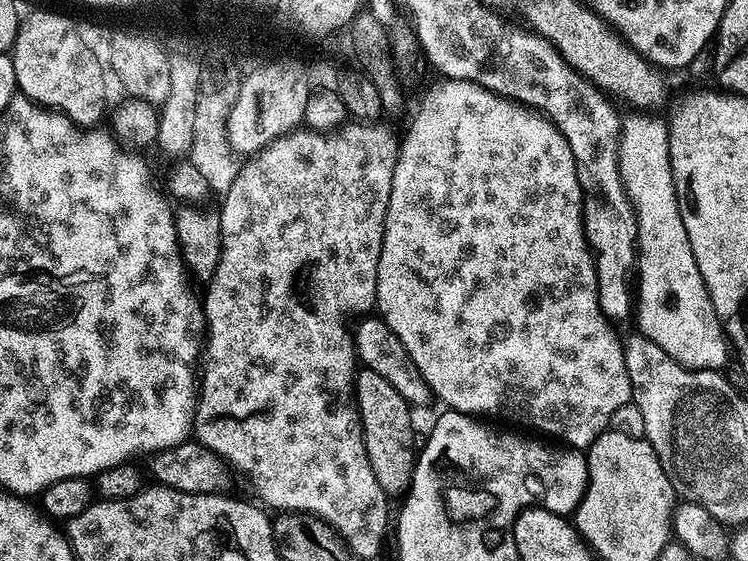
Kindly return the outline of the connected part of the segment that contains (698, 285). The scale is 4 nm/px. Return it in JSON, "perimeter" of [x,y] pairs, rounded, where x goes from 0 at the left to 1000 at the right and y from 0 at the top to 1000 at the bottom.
{"perimeter":[[[864,203],[840,205],[845,207],[833,209],[829,232],[829,316],[850,376],[853,403],[853,554],[848,570],[856,576],[854,597],[885,617],[914,656],[967,658],[976,642],[976,608],[968,597],[955,538],[949,538],[944,503],[933,488],[917,403],[912,403],[896,296],[892,219]]]}

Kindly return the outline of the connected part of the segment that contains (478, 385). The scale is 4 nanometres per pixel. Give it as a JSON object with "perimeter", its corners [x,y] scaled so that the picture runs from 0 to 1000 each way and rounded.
{"perimeter":[[[594,139],[594,141],[590,141],[590,143],[588,143],[588,144],[587,144],[587,146],[588,146],[588,148],[590,148],[590,150],[583,150],[583,152],[580,152],[580,153],[579,153],[579,157],[578,157],[578,159],[575,159],[575,160],[574,160],[574,164],[572,164],[572,166],[570,166],[570,168],[568,168],[568,171],[567,171],[567,180],[564,180],[564,182],[563,182],[563,185],[561,185],[561,194],[559,194],[559,196],[557,196],[557,200],[556,200],[556,201],[553,201],[553,203],[552,203],[552,207],[551,207],[551,223],[548,223],[548,225],[547,225],[547,228],[545,228],[545,239],[544,239],[544,241],[543,241],[543,242],[541,242],[541,246],[540,246],[540,242],[539,242],[539,246],[537,246],[537,255],[536,255],[536,257],[535,257],[535,258],[533,258],[533,262],[535,262],[535,278],[533,278],[533,280],[531,280],[531,283],[529,283],[529,294],[528,294],[528,296],[527,296],[527,324],[525,324],[525,326],[524,326],[524,330],[523,330],[523,332],[521,332],[521,367],[520,367],[520,369],[519,369],[519,373],[517,373],[517,374],[516,374],[516,396],[515,396],[515,398],[513,398],[513,430],[512,430],[512,431],[511,431],[511,453],[509,453],[509,455],[508,455],[508,458],[507,458],[507,460],[505,460],[505,481],[504,481],[504,483],[503,483],[503,547],[501,547],[501,554],[503,554],[503,556],[504,556],[504,558],[505,558],[505,561],[507,561],[507,565],[508,565],[508,569],[509,569],[509,570],[513,570],[513,572],[515,572],[515,574],[516,574],[516,581],[521,581],[521,588],[527,588],[527,595],[532,595],[532,610],[537,610],[537,617],[543,617],[543,631],[544,631],[544,633],[545,633],[545,636],[547,636],[547,638],[548,638],[548,640],[551,640],[551,643],[552,643],[552,645],[553,645],[553,652],[555,652],[555,654],[556,654],[556,658],[557,658],[557,660],[559,660],[559,667],[564,667],[564,674],[566,674],[566,676],[567,676],[567,677],[568,677],[568,679],[570,679],[570,683],[571,683],[571,684],[572,684],[572,693],[575,693],[575,695],[576,695],[576,697],[578,697],[578,702],[579,702],[579,708],[582,708],[582,711],[583,711],[583,713],[584,713],[584,715],[586,715],[586,713],[587,713],[587,711],[588,711],[588,713],[590,713],[590,717],[591,717],[591,718],[594,718],[594,724],[598,724],[598,725],[599,725],[599,727],[600,727],[600,729],[603,729],[603,733],[606,733],[606,734],[618,734],[618,736],[622,736],[622,738],[624,738],[624,740],[627,740],[627,742],[635,742],[635,743],[638,743],[638,745],[654,745],[654,743],[652,743],[652,742],[663,742],[663,740],[666,740],[666,738],[667,738],[667,734],[668,734],[668,733],[671,733],[671,731],[672,731],[672,727],[674,727],[674,734],[675,734],[675,738],[676,738],[676,740],[679,740],[679,742],[680,742],[680,745],[682,745],[682,747],[684,747],[684,749],[697,749],[697,752],[698,752],[698,754],[701,754],[701,756],[707,756],[707,759],[709,759],[709,761],[711,761],[711,763],[718,763],[718,766],[719,766],[719,768],[722,768],[722,770],[729,770],[729,774],[727,774],[727,772],[722,772],[722,774],[726,774],[726,775],[727,775],[727,777],[729,777],[729,779],[733,779],[733,777],[745,777],[745,781],[746,781],[746,783],[749,783],[749,784],[745,784],[745,786],[749,786],[749,788],[753,788],[753,790],[754,790],[754,791],[755,791],[755,793],[758,793],[758,797],[762,797],[762,799],[769,799],[769,800],[771,800],[771,802],[785,802],[785,799],[787,799],[787,795],[790,795],[790,791],[791,791],[791,790],[794,790],[794,786],[795,786],[795,784],[797,784],[797,783],[799,783],[799,779],[802,779],[802,777],[803,777],[803,774],[805,774],[805,772],[807,772],[807,768],[809,768],[809,766],[810,766],[810,765],[811,765],[811,763],[813,763],[813,761],[814,761],[814,758],[817,758],[817,756],[818,756],[818,754],[820,754],[820,752],[817,752],[817,749],[818,749],[818,747],[821,747],[821,745],[822,745],[822,742],[824,742],[824,733],[826,733],[826,731],[828,731],[828,727],[834,727],[834,725],[837,725],[837,724],[838,724],[838,725],[841,725],[841,720],[842,720],[842,715],[844,715],[844,709],[845,709],[845,690],[844,690],[844,688],[842,688],[842,667],[841,667],[841,665],[840,665],[840,661],[838,661],[838,660],[837,660],[837,638],[836,638],[836,636],[834,636],[834,617],[833,617],[833,611],[832,611],[832,606],[830,606],[830,601],[828,601],[828,602],[826,602],[826,601],[824,601],[824,592],[822,592],[822,588],[821,588],[821,586],[818,586],[818,585],[822,585],[822,583],[820,583],[820,579],[818,579],[818,578],[817,578],[817,576],[816,576],[816,574],[814,574],[814,572],[813,572],[813,570],[811,570],[811,569],[810,569],[810,567],[809,567],[809,565],[807,565],[807,561],[806,561],[806,560],[805,560],[805,553],[803,553],[803,551],[802,551],[802,540],[801,540],[801,538],[799,538],[799,503],[798,503],[798,501],[797,501],[797,465],[795,465],[795,463],[793,463],[793,462],[791,462],[791,446],[790,446],[790,442],[787,442],[787,440],[786,440],[786,422],[785,422],[785,419],[783,419],[783,408],[782,408],[782,405],[781,405],[781,387],[779,387],[779,383],[778,383],[778,380],[779,380],[779,378],[781,378],[781,376],[782,376],[782,371],[783,371],[783,365],[781,365],[781,342],[779,342],[779,339],[778,339],[778,337],[775,337],[775,328],[777,328],[777,330],[778,330],[778,316],[777,316],[777,312],[775,312],[775,308],[774,308],[774,305],[773,305],[773,301],[771,301],[771,296],[770,296],[770,283],[769,283],[769,282],[767,282],[767,275],[766,275],[766,273],[765,273],[765,269],[763,269],[763,267],[762,267],[762,260],[761,260],[761,258],[759,258],[759,255],[758,255],[758,253],[757,253],[757,246],[751,246],[751,239],[750,239],[750,237],[749,237],[749,234],[746,234],[746,230],[743,230],[743,226],[742,226],[742,225],[739,225],[739,221],[737,221],[737,219],[735,219],[735,216],[733,216],[733,209],[730,209],[730,207],[725,207],[725,205],[722,205],[722,203],[721,203],[721,201],[719,201],[719,200],[717,200],[717,198],[714,198],[714,196],[710,196],[710,194],[706,194],[706,193],[702,193],[702,191],[701,191],[701,189],[699,189],[699,187],[695,187],[695,185],[693,185],[693,184],[690,184],[690,180],[689,180],[689,178],[679,178],[679,176],[678,176],[678,175],[675,175],[675,173],[674,173],[674,171],[667,171],[667,169],[666,169],[666,166],[663,166],[663,164],[656,164],[656,160],[655,160],[655,159],[652,159],[652,157],[646,157],[646,153],[644,153],[644,152],[643,152],[643,150],[635,150],[635,148],[634,148],[634,146],[628,146],[628,144],[627,144],[627,143],[602,143],[602,141],[598,141],[598,139]]]}

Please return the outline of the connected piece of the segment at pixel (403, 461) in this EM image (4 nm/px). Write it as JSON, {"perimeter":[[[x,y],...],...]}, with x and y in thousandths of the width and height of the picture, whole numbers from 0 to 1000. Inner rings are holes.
{"perimeter":[[[483,654],[473,670],[473,718],[479,736],[481,765],[487,770],[489,816],[495,816],[495,838],[505,852],[505,866],[520,881],[539,879],[551,852],[551,831],[557,807],[551,806],[551,742],[548,722],[500,660]]]}

